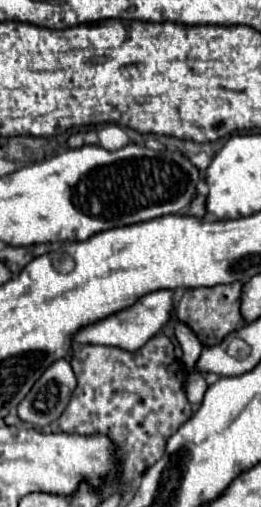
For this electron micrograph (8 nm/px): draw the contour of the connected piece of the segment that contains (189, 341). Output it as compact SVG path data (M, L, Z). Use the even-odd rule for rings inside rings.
M184 322L176 324L176 338L178 338L178 342L182 346L182 352L184 352L182 362L186 364L186 368L190 372L194 372L194 366L196 366L196 362L200 358L200 352L202 352L202 344L198 342L196 334Z

